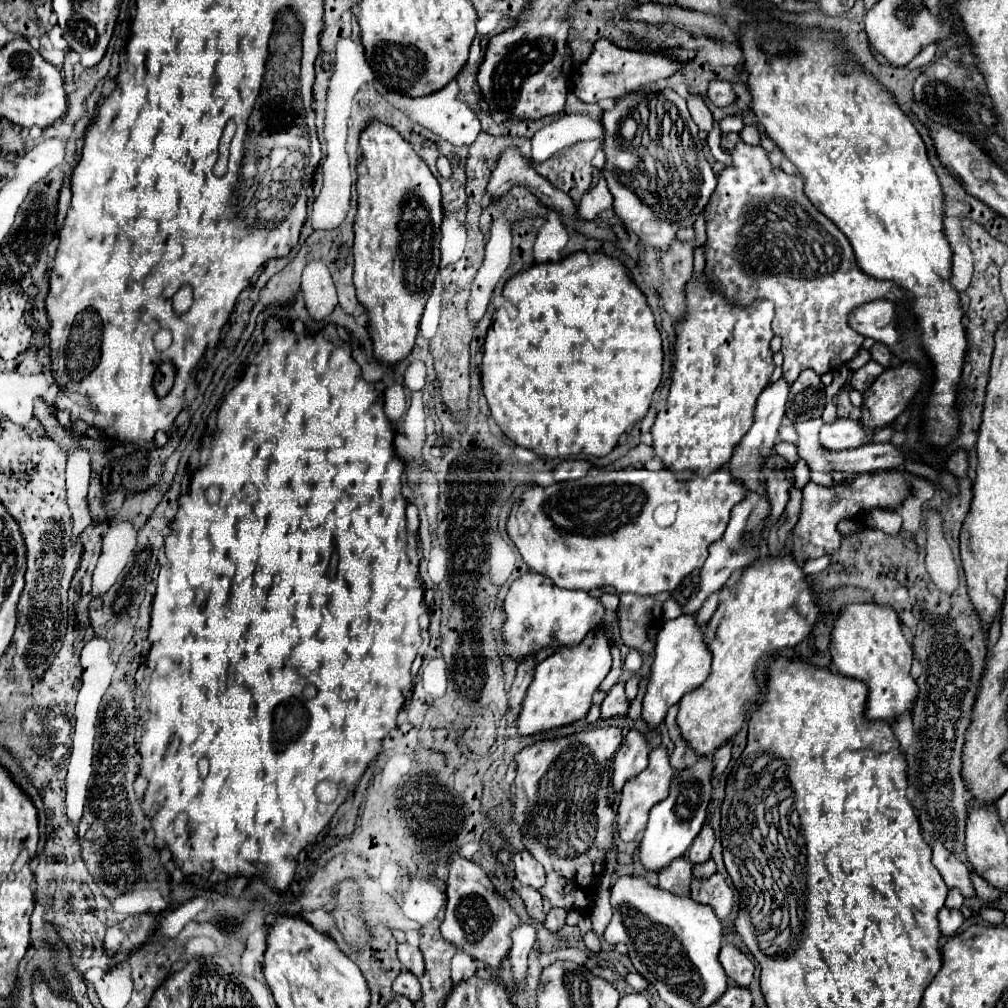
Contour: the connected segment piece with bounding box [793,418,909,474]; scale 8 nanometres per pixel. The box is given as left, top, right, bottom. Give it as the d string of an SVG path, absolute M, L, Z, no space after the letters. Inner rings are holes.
M816 418L811 422L799 422L793 424L793 428L799 434L797 440L797 448L799 448L799 456L805 460L805 464L811 470L819 470L819 472L847 472L847 474L863 474L863 472L873 472L877 468L881 470L891 470L895 466L901 466L905 462L905 458L909 458L903 450L897 450L893 444L865 444L853 450L845 450L845 452L831 452L825 450L819 444L819 428L823 426L823 420Z

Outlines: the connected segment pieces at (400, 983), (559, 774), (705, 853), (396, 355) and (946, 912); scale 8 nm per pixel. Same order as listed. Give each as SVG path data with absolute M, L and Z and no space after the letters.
M403 970L403 972L397 976L397 980L395 980L395 984L393 984L393 992L409 998L413 1004L417 1004L417 1002L421 1000L421 996L423 996L419 980L417 980L415 976L411 976L411 972L407 972L407 970Z
M587 728L565 738L535 742L515 756L517 776L511 820L521 830L525 850L539 860L547 872L543 894L549 898L553 908L587 914L595 900L595 886L605 870L607 854L613 848L615 812L611 808L611 760L621 742L623 736L619 728Z
M709 824L703 826L703 832L699 832L699 836L695 838L691 850L687 852L687 860L691 860L691 864L701 864L707 862L711 858L711 848L715 842L715 834L713 828Z
M373 122L363 130L359 146L363 160L357 166L359 208L353 224L353 280L357 300L369 316L373 354L377 360L395 368L415 346L419 320L439 272L441 192L427 164L395 128Z
M943 908L939 912L939 928L941 928L943 936L955 936L959 932L961 924L963 924L963 916L959 910Z

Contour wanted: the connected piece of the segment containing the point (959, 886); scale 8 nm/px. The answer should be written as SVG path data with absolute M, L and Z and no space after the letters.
M933 840L933 864L941 872L945 884L953 890L959 890L963 898L973 898L975 888L971 884L971 872L969 868L951 852L947 852L937 840Z

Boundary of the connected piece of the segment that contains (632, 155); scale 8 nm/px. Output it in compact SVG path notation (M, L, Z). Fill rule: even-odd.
M641 86L631 90L623 98L615 100L611 110L603 110L601 116L603 126L603 152L605 152L605 166L603 176L607 180L609 192L613 194L613 212L621 220L627 232L633 232L641 246L669 250L671 242L679 228L693 228L697 216L703 212L709 196L715 190L715 174L705 154L703 140L699 138L699 128L693 122L685 100L671 88L653 88ZM633 118L637 130L631 138L621 134L621 124Z

